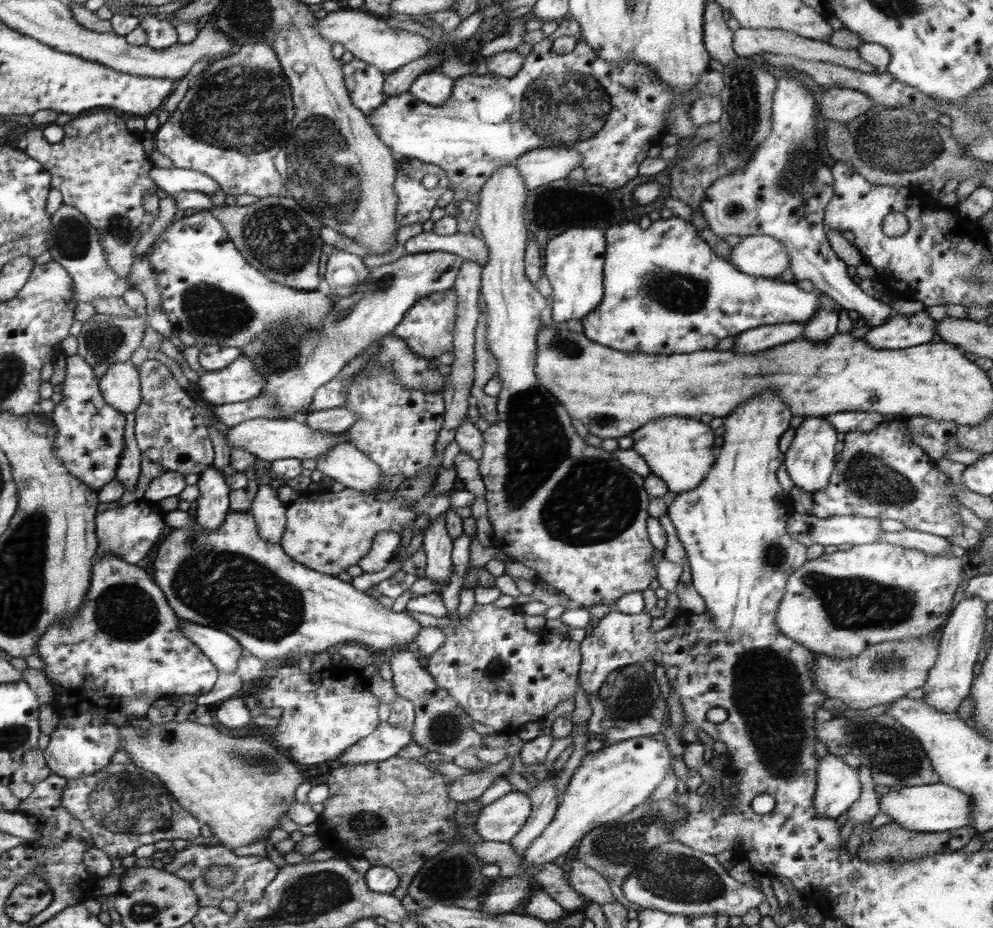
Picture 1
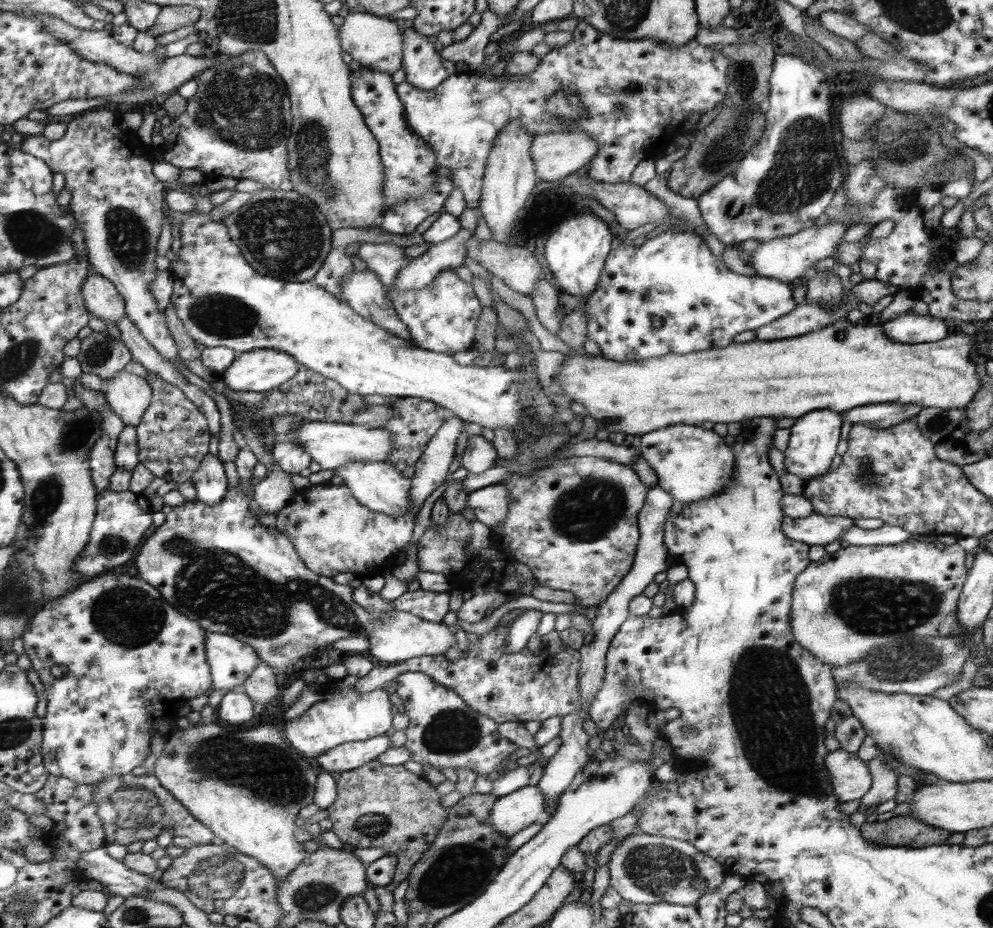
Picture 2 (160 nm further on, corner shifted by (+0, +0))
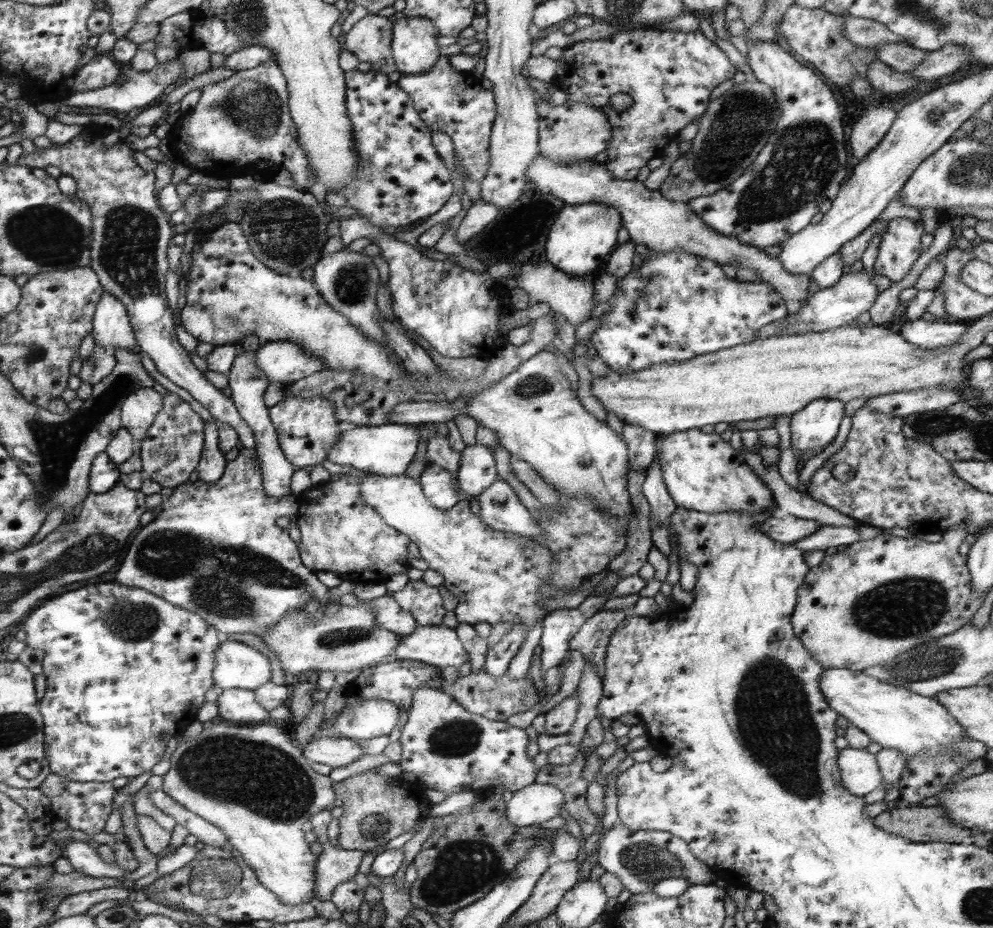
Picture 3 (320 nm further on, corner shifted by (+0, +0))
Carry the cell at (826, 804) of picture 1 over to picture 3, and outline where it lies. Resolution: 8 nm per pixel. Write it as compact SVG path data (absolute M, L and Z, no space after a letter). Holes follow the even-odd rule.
M846 747L838 753L843 785L855 795L866 795L876 790L883 776L876 755L867 749Z

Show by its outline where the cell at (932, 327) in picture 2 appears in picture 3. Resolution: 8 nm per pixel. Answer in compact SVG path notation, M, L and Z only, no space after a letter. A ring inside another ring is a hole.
M910 320L901 326L903 340L924 350L952 346L966 333L969 322L959 320Z

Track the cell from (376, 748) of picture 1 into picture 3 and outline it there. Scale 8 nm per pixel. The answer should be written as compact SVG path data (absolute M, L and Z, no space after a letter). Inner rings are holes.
M316 737L303 747L310 760L332 768L346 766L365 753L357 741L344 737Z

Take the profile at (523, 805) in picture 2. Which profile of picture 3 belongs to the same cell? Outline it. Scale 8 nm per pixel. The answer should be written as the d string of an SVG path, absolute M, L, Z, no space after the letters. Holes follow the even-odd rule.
M535 781L534 784L513 792L512 799L506 804L506 818L519 827L534 827L537 824L542 824L542 822L558 817L560 807L564 803L565 794L558 787Z

